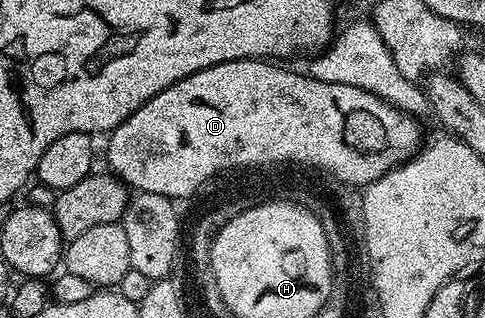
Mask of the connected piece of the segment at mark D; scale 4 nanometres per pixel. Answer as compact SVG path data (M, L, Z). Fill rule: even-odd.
M268 59L227 61L226 63L218 63L214 67L206 67L170 87L166 87L166 91L154 95L154 99L150 99L145 105L138 107L138 111L134 111L134 115L130 115L130 119L126 119L117 129L113 129L111 133L107 134L109 165L107 165L107 168L133 190L179 199L183 193L188 193L189 187L194 187L198 183L198 179L205 177L206 171L220 169L221 163L239 163L240 161L255 160L258 157L271 157L274 151L285 151L290 155L302 155L306 159L318 163L330 163L330 168L337 169L340 172L340 177L349 177L349 179L367 179L367 177L377 176L392 161L401 159L410 161L420 152L422 148L420 125L416 122L419 120L413 114L404 112L397 105L391 105L383 97L379 97L357 85L347 85L337 81L326 83L322 79L314 79L307 72L295 73L294 70L283 69L280 65L283 64L273 63Z

